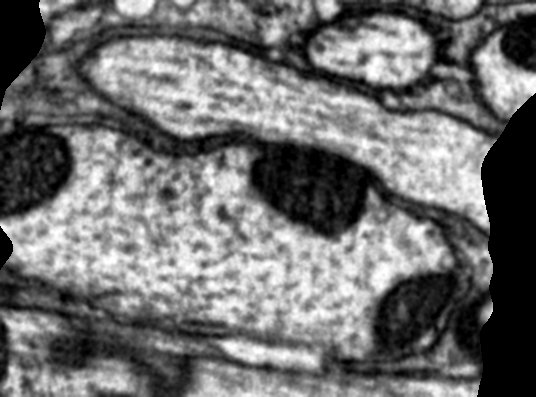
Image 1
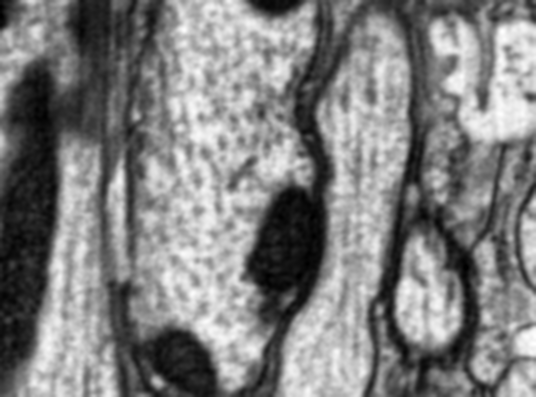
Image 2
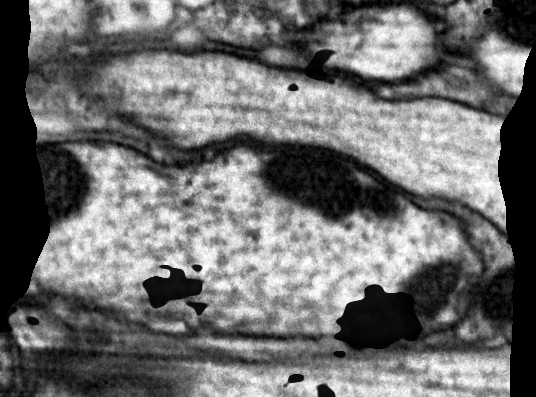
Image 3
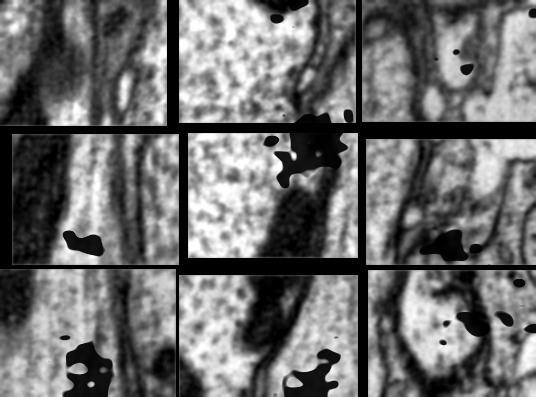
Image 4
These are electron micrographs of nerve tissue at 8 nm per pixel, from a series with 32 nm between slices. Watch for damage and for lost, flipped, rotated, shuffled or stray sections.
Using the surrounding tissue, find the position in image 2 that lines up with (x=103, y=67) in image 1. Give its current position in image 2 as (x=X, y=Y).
(x=376, y=16)

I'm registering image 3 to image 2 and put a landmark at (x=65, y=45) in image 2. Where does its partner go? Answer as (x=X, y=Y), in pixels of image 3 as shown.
(x=107, y=396)

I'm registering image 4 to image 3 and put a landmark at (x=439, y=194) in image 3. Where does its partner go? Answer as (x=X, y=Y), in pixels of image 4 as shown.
(x=273, y=386)

